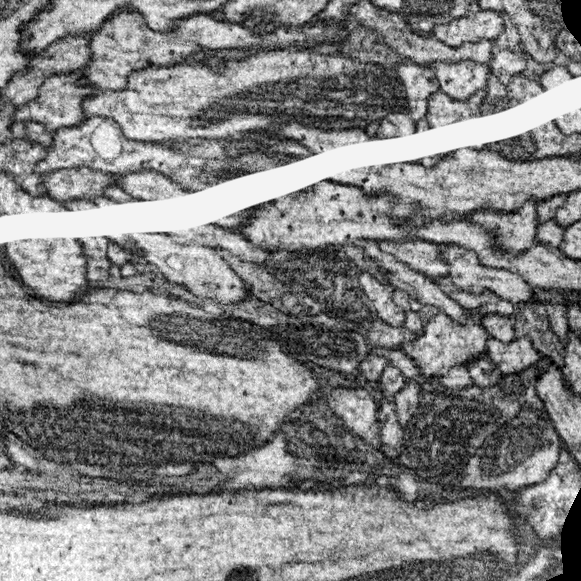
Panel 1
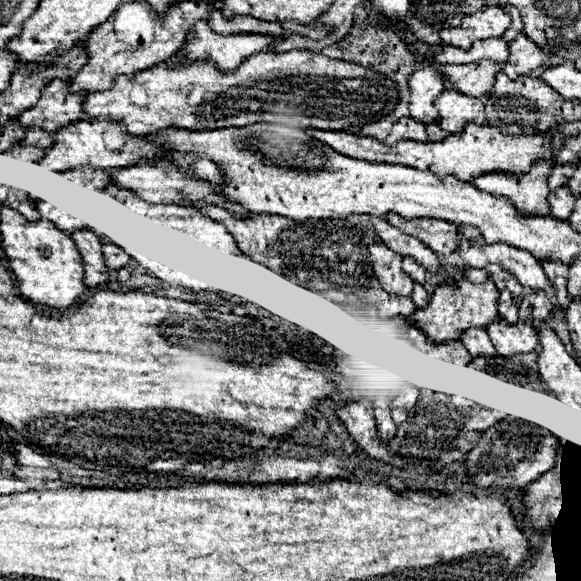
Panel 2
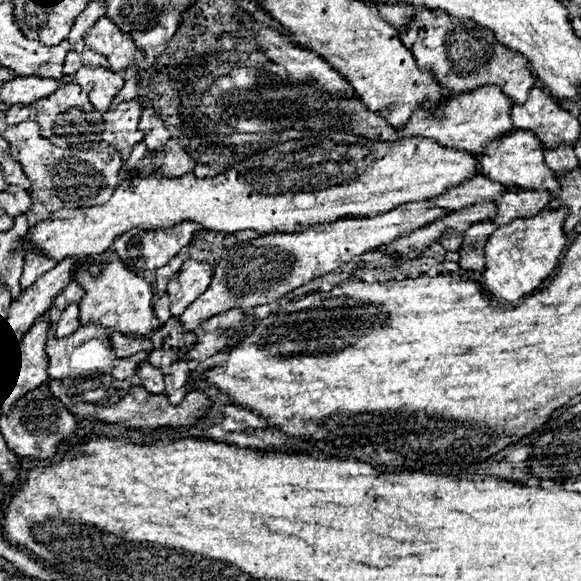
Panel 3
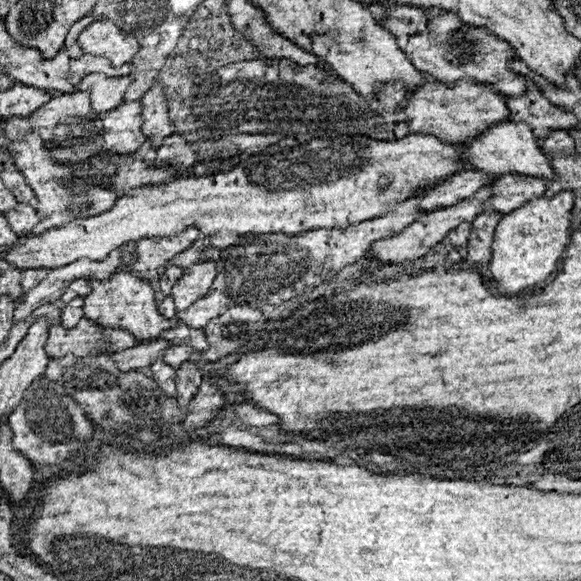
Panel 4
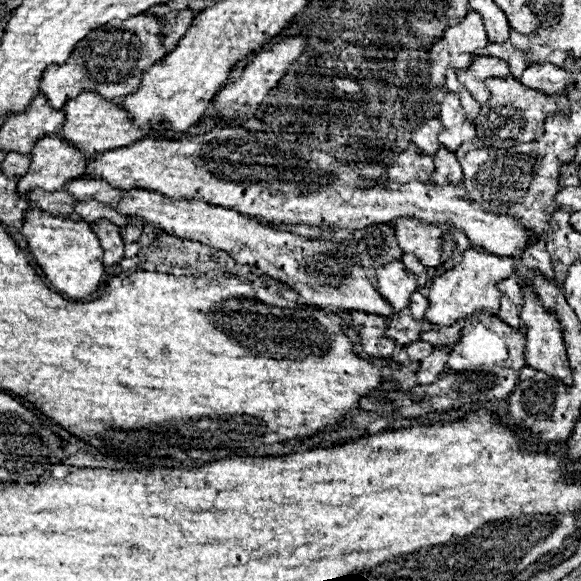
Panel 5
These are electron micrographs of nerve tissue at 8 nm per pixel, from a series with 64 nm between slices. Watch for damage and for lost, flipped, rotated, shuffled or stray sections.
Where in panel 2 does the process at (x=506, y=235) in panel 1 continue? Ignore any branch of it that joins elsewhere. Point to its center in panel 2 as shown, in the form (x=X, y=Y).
(x=529, y=192)

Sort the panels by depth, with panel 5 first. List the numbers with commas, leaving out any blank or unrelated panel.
5, 3, 4, 2, 1

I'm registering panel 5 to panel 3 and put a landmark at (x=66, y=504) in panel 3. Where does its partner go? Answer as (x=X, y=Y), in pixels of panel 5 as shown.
(x=508, y=503)

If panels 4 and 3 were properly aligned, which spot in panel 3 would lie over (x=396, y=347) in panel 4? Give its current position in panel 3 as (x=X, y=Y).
(x=400, y=345)

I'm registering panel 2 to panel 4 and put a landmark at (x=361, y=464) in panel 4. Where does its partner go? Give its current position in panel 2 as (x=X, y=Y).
(x=212, y=475)

